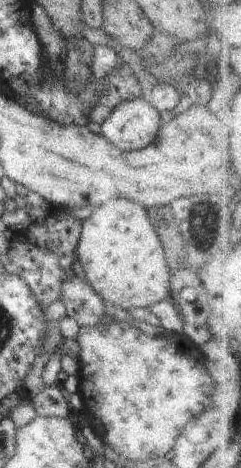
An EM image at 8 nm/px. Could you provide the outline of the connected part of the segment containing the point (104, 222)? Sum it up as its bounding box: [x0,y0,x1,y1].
[77,199,172,311]

